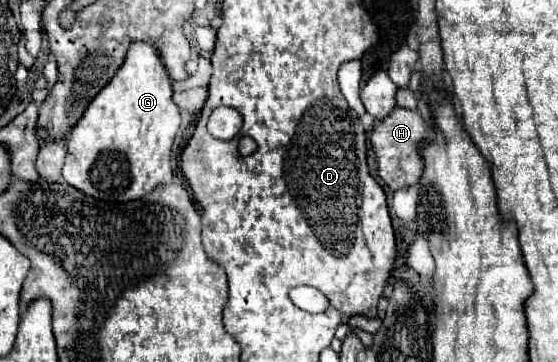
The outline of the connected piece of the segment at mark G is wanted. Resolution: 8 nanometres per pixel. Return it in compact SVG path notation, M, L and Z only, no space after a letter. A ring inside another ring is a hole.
M131 42L123 66L115 72L111 82L89 102L83 118L71 128L67 140L67 158L63 166L63 178L77 190L107 202L127 202L149 194L157 184L173 182L173 170L169 166L169 152L173 138L179 130L181 116L173 102L173 80L169 78L163 58L155 52L155 46L143 42Z

